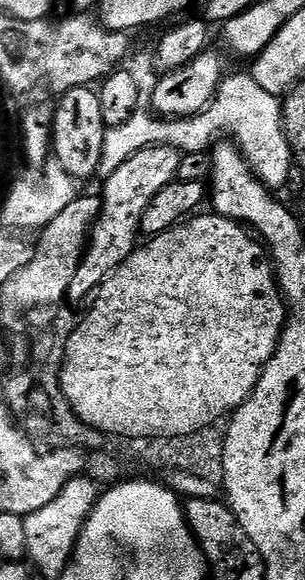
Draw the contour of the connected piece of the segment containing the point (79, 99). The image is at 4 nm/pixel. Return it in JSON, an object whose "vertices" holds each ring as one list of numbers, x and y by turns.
{"vertices":[[84,86,62,93,58,100,59,104,54,105,54,124,51,127,53,156,75,181,84,182,99,171,102,146,108,130,101,118,99,93,94,87]]}

